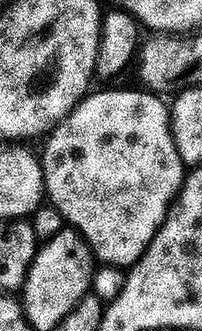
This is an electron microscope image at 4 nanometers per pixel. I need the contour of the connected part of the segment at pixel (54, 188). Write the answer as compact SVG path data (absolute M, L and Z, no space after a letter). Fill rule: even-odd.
M147 90L140 92L96 92L84 97L77 104L76 109L64 120L56 125L54 131L47 137L48 145L42 152L42 163L44 166L44 187L46 189L47 199L51 207L56 208L64 215L65 221L75 231L83 236L89 248L92 249L92 255L101 265L115 266L125 270L131 269L133 264L139 262L142 254L150 246L150 242L158 234L158 230L168 219L170 209L174 201L179 197L181 188L184 187L186 179L186 165L178 154L178 146L172 137L172 117L170 115L169 105L163 104L159 95L153 94Z

